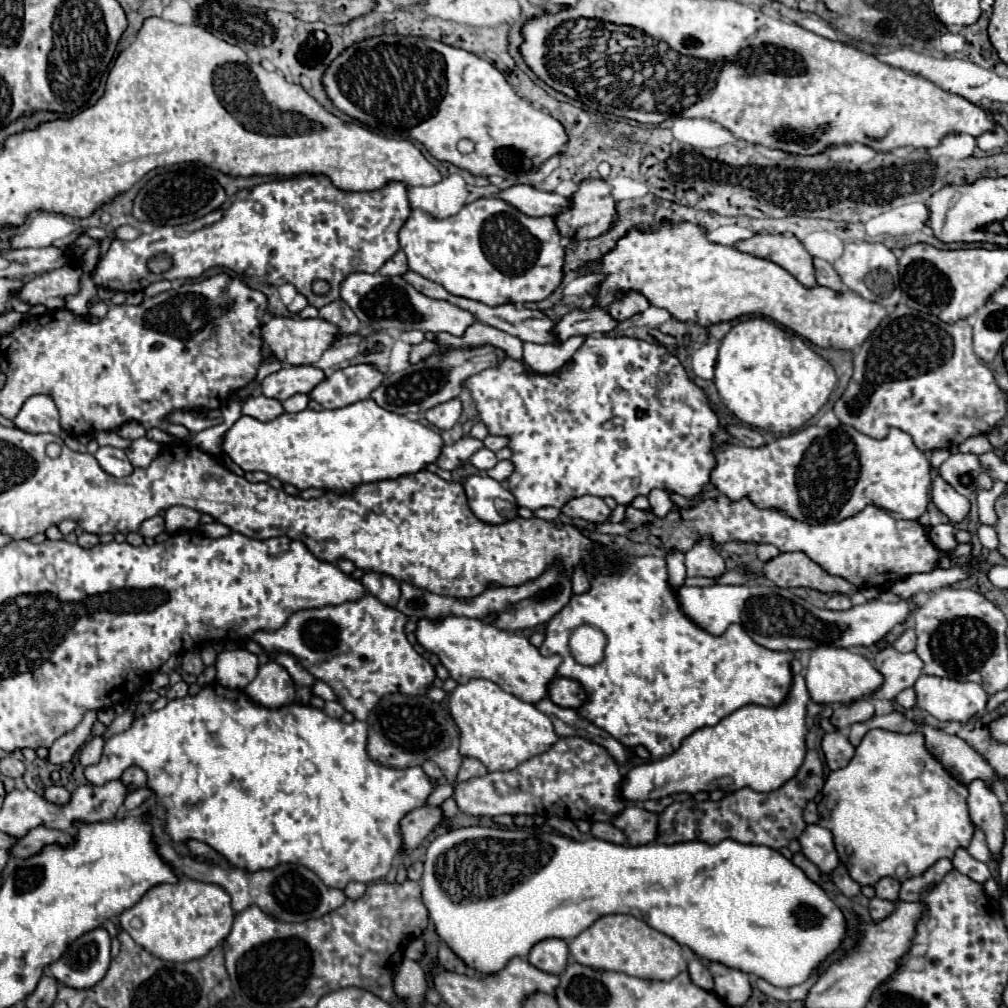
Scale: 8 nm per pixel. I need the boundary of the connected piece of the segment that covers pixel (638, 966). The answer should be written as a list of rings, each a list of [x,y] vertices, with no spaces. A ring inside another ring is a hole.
[[[609,914],[599,918],[593,926],[569,940],[569,954],[575,962],[597,970],[625,972],[637,978],[671,980],[681,972],[683,948],[669,936],[653,930],[643,920],[627,914]]]

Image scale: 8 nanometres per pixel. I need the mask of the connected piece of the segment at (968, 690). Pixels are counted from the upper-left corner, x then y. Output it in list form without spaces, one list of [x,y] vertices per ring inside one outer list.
[[[921,674],[913,686],[917,706],[941,722],[953,720],[965,724],[971,716],[985,710],[987,692],[975,682],[959,682]]]

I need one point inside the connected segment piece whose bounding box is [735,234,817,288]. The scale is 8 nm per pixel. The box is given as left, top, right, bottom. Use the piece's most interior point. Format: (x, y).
(787, 251)

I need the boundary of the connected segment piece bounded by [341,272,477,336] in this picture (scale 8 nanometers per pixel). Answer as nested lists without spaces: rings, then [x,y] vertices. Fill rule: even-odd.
[[[351,274],[345,278],[341,286],[341,298],[355,310],[357,318],[361,322],[367,322],[369,326],[377,330],[421,330],[421,332],[433,332],[441,334],[447,332],[451,336],[463,336],[465,330],[475,324],[475,316],[467,310],[461,310],[459,306],[447,302],[447,300],[433,300],[425,294],[419,294],[411,284],[403,282],[401,276],[381,276],[377,274]]]

